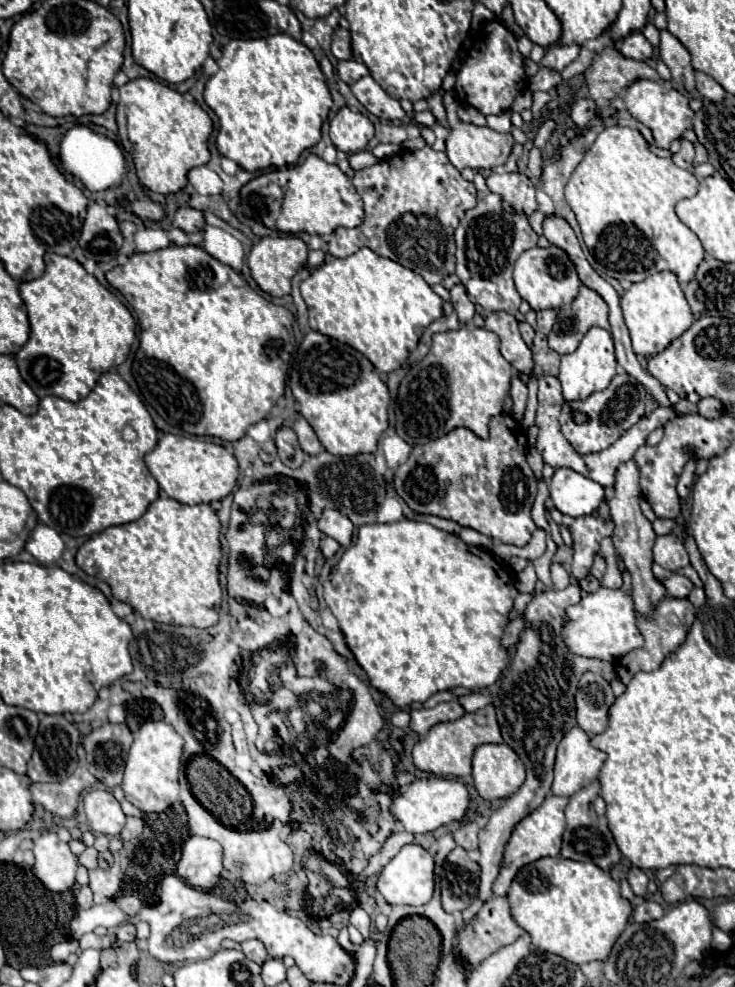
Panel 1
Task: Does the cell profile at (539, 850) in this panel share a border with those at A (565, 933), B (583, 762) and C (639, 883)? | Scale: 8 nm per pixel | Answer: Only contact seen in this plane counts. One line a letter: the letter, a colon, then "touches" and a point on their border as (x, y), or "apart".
A: touches (528, 864)
B: touches (561, 796)
C: apart

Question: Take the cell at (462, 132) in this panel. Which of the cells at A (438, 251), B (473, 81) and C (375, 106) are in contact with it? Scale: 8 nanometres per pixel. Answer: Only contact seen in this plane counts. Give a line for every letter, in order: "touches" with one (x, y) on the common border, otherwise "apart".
A: touches (451, 162)
B: touches (456, 98)
C: apart

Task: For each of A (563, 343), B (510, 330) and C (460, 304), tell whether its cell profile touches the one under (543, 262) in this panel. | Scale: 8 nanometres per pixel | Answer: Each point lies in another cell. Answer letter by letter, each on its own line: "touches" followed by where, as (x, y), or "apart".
A: touches (572, 300)
B: apart
C: apart

